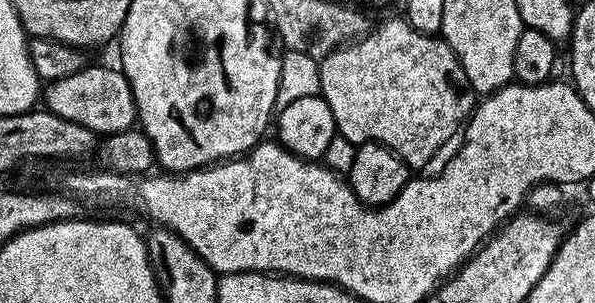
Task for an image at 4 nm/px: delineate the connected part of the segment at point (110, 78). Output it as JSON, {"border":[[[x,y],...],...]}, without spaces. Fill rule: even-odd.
{"border":[[[85,65],[77,73],[61,77],[61,81],[46,84],[45,107],[57,113],[57,117],[65,117],[65,121],[77,121],[77,125],[85,125],[85,129],[94,131],[99,137],[130,131],[137,123],[135,98],[129,81],[122,70],[115,68],[114,71],[111,67]]]}

